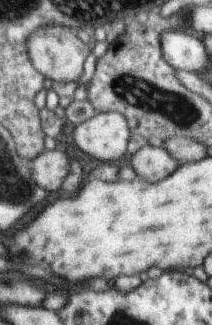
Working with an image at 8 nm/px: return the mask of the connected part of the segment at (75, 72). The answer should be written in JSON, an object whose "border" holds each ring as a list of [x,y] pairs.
{"border":[[[46,25],[28,39],[33,65],[48,79],[77,82],[90,49],[66,26]]]}

